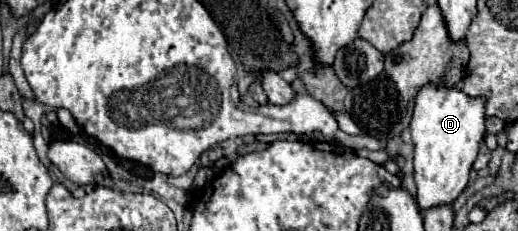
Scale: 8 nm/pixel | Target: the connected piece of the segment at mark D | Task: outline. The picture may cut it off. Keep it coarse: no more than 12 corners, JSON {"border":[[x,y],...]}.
{"border":[[420,89],[410,121],[422,211],[466,189],[484,99]]}

